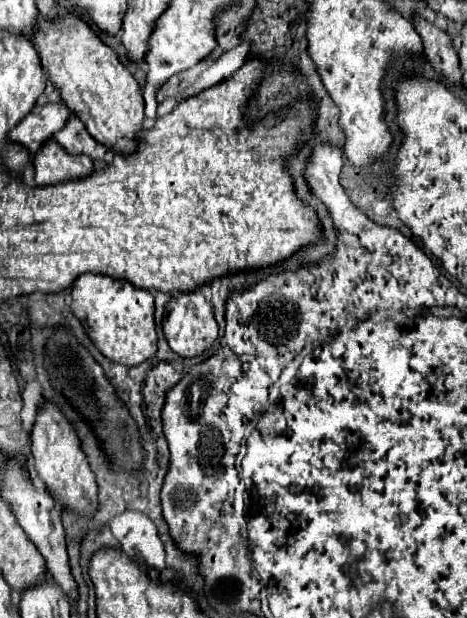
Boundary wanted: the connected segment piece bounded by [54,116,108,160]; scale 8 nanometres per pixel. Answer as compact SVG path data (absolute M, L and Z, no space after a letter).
M70 116L64 128L54 132L54 140L60 142L70 154L88 154L92 160L104 160L104 154L108 150L86 132L84 124L76 116Z

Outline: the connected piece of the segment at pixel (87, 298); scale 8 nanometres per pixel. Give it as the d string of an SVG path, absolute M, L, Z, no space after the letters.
M82 274L72 286L72 314L88 330L94 346L108 358L124 366L138 366L156 354L154 296L148 290L134 288L128 280L104 274Z

